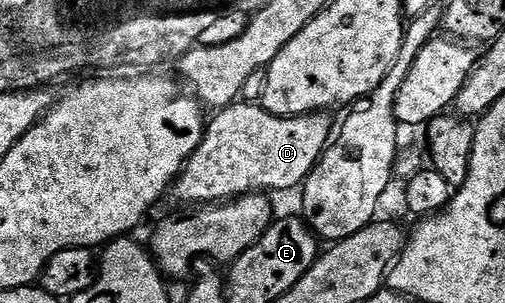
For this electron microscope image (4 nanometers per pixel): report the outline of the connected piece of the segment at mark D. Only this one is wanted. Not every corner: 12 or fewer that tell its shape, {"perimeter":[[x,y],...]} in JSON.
{"perimeter":[[325,111],[212,116],[171,186],[185,207],[304,186]]}

